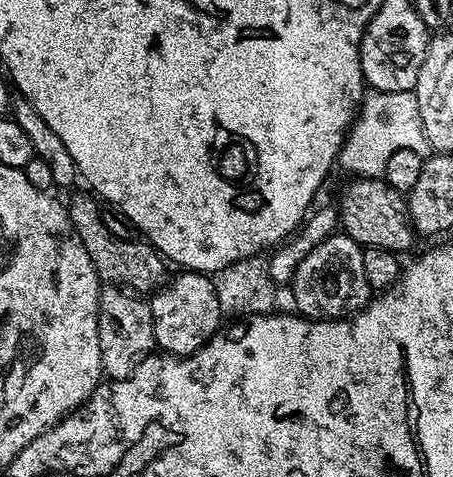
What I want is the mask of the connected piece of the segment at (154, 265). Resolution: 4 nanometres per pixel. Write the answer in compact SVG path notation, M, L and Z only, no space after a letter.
M92 193L77 194L67 202L69 219L73 230L79 236L83 248L87 248L87 256L91 256L91 264L102 283L120 286L138 296L149 296L166 281L166 263L160 254L144 240L132 242L119 240L119 236L111 236L107 224L101 219L101 206Z

